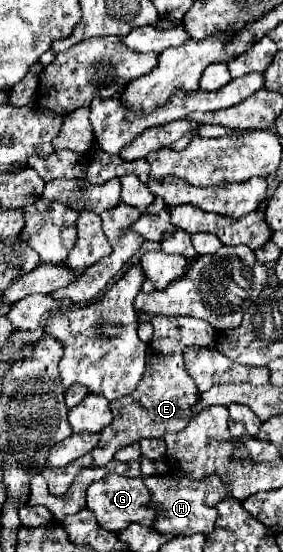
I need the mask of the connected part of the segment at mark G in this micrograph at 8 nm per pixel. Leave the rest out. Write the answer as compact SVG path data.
M109 476L103 482L95 482L87 488L87 508L95 514L97 522L107 530L123 530L133 522L151 526L155 512L147 508L151 494L143 484L143 478L123 478L123 476Z

